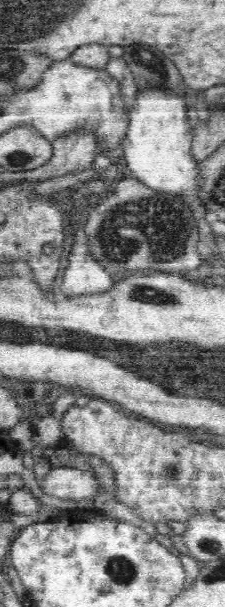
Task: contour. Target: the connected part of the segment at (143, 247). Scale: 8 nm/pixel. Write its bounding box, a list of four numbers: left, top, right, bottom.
[84,178,203,277]

